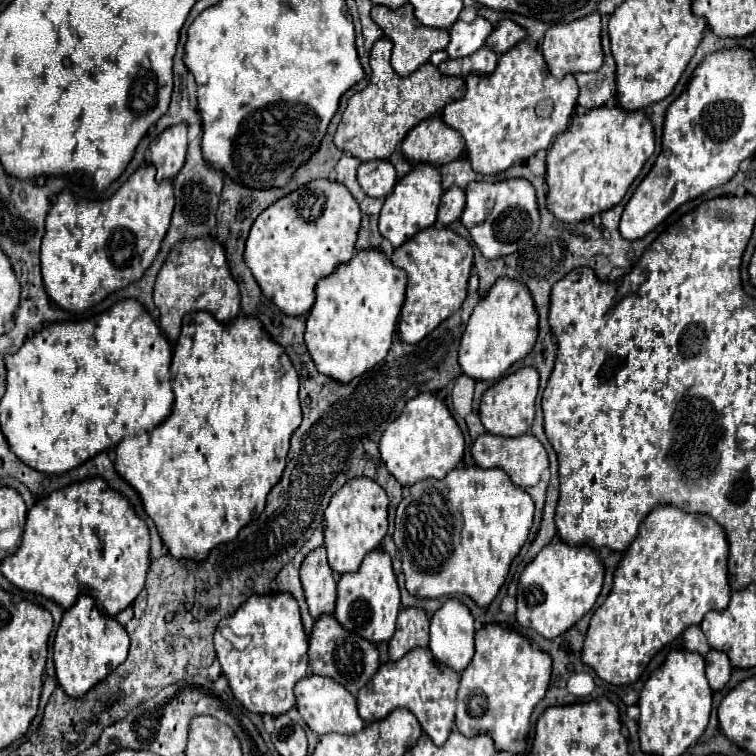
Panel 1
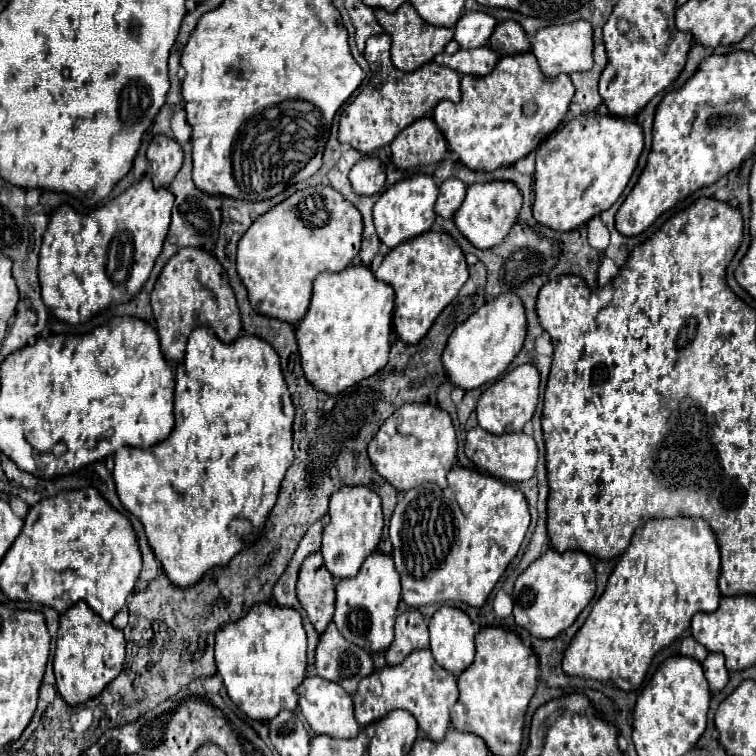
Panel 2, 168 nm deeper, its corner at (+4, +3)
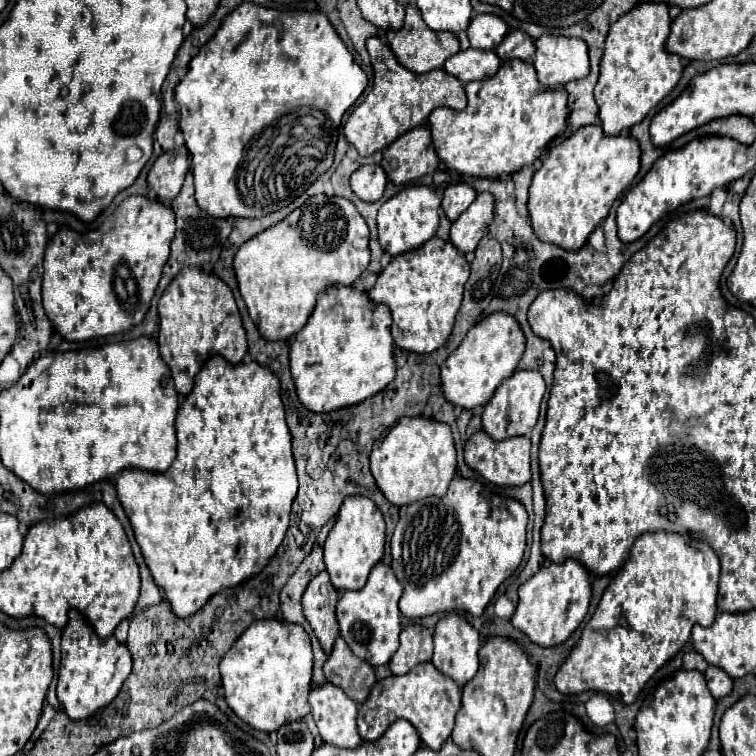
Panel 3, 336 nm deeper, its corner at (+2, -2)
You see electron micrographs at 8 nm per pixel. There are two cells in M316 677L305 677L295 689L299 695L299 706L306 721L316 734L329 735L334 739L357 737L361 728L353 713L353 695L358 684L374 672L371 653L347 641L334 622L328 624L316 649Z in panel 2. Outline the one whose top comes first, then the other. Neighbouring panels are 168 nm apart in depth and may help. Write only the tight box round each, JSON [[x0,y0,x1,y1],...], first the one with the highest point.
[[315,622,375,696],[295,676,361,739]]

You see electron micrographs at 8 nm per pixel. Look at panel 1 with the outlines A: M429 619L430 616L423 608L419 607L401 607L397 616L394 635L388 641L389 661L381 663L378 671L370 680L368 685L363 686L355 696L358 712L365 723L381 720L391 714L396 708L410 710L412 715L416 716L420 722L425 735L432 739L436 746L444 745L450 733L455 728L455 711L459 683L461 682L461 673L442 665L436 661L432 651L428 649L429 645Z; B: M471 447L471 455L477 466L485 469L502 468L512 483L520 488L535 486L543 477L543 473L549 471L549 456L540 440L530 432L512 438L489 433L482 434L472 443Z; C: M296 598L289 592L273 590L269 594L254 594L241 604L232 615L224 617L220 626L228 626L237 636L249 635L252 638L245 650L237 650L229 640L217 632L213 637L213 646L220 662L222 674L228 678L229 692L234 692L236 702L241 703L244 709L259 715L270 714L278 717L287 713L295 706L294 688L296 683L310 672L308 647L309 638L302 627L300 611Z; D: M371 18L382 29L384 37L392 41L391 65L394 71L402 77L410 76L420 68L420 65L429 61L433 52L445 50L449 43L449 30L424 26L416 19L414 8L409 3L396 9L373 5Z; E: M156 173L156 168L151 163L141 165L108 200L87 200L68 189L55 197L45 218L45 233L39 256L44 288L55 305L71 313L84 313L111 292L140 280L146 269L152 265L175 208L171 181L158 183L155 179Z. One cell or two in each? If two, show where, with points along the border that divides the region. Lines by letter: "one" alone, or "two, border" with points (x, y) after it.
A: two, border (426, 647), (416, 646), (398, 659), (389, 661)
B: one
C: one
D: one
E: one

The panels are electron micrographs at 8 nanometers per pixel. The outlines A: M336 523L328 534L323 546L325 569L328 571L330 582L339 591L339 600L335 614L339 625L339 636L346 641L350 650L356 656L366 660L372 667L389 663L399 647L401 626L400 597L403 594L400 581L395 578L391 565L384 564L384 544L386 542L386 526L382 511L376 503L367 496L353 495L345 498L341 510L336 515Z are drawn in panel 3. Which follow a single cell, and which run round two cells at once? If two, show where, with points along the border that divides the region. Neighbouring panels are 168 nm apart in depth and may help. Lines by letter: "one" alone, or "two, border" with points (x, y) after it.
A: two, border (380, 561), (369, 571), (361, 587), (347, 589), (340, 594)

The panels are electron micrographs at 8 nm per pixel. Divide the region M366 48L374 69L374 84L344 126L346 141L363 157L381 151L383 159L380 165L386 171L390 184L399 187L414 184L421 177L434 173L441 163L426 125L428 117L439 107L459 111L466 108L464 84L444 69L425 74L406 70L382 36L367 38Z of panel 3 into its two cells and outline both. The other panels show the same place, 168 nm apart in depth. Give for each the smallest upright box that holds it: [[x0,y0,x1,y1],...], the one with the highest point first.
[[344,36,467,157],[380,124,441,187]]

